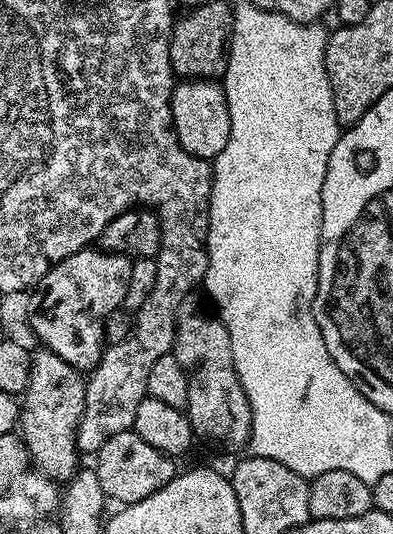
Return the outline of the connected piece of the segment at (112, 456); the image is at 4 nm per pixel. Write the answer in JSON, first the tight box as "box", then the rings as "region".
{"box":[95,430,178,505],"region":[[[133,430],[115,433],[95,453],[95,470],[97,486],[100,494],[114,499],[117,505],[128,505],[135,501],[143,501],[143,497],[151,497],[163,485],[167,485],[178,474],[174,456],[159,453],[159,449],[151,449],[143,437],[139,437]]]}

